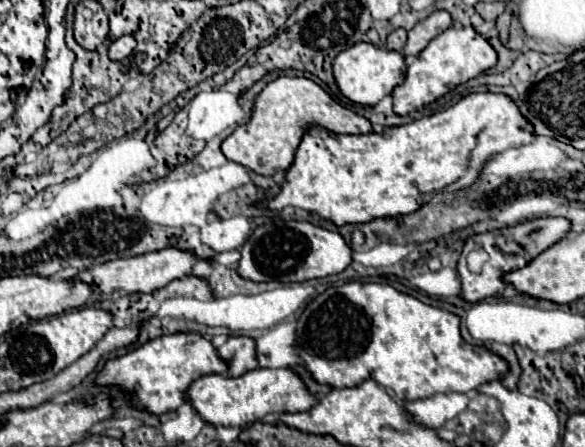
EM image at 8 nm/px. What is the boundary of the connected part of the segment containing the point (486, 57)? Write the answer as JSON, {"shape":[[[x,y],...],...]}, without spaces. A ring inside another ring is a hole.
{"shape":[[[451,26],[449,30],[433,38],[419,56],[415,56],[413,64],[407,68],[405,82],[393,90],[395,114],[405,116],[421,106],[427,106],[437,98],[449,94],[459,84],[465,84],[467,80],[493,68],[495,64],[497,52],[487,42],[487,38],[477,34],[473,26]]]}

